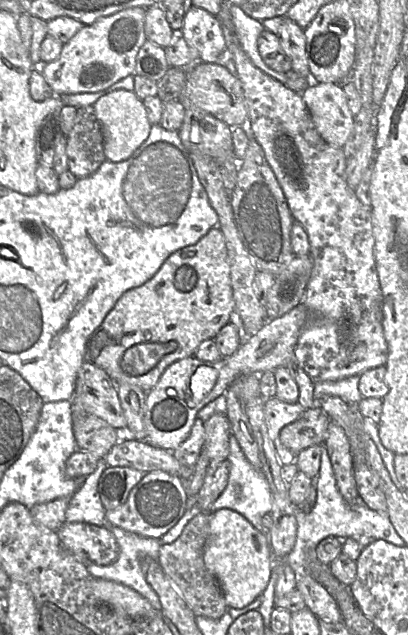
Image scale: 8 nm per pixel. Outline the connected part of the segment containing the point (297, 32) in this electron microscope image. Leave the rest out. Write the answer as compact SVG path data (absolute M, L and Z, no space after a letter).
M283 16L277 35L281 48L291 61L292 70L308 79L309 86L320 83L309 70L304 30L287 16Z

